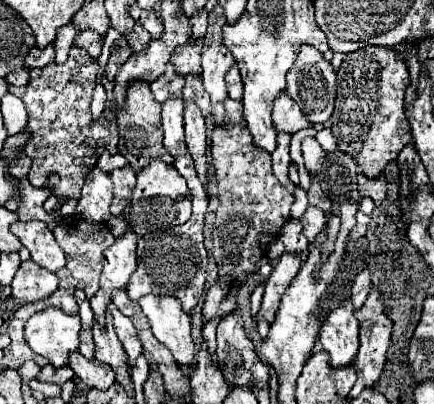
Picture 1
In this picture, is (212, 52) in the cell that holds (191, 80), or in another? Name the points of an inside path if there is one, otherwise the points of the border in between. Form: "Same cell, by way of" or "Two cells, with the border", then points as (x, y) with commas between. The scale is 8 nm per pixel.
Two cells, with the border (200, 74), (204, 82), (205, 90), (209, 93), (210, 96), (210, 101), (212, 104), (212, 114)

